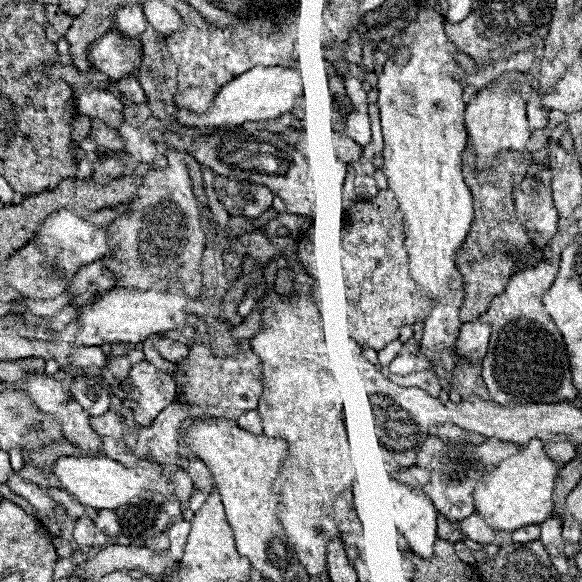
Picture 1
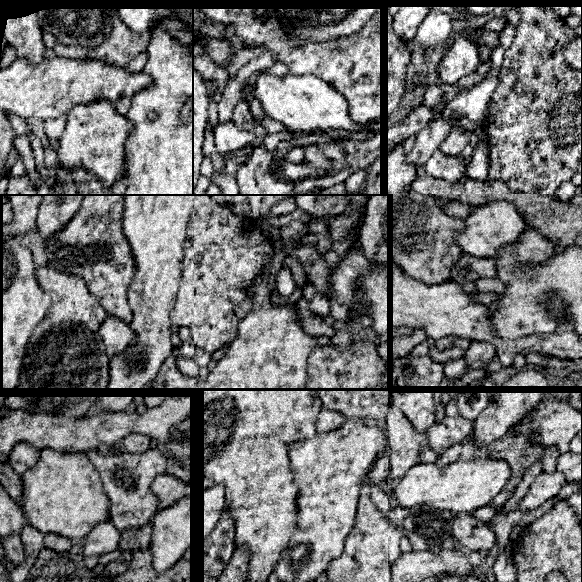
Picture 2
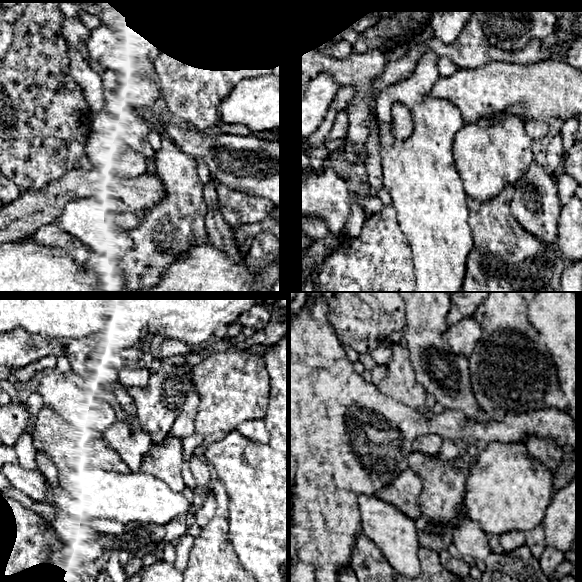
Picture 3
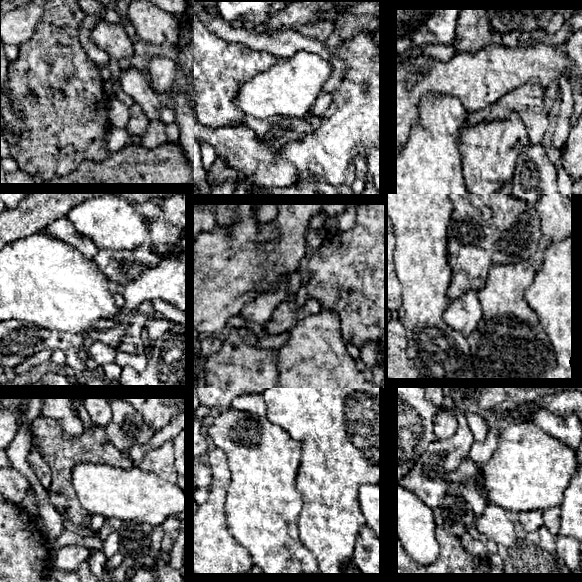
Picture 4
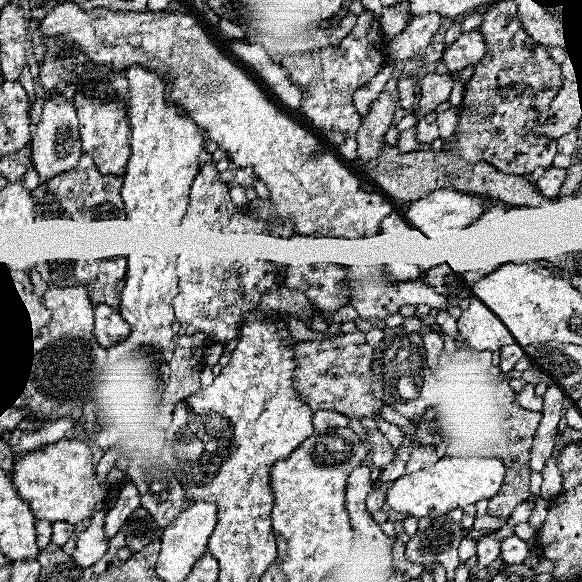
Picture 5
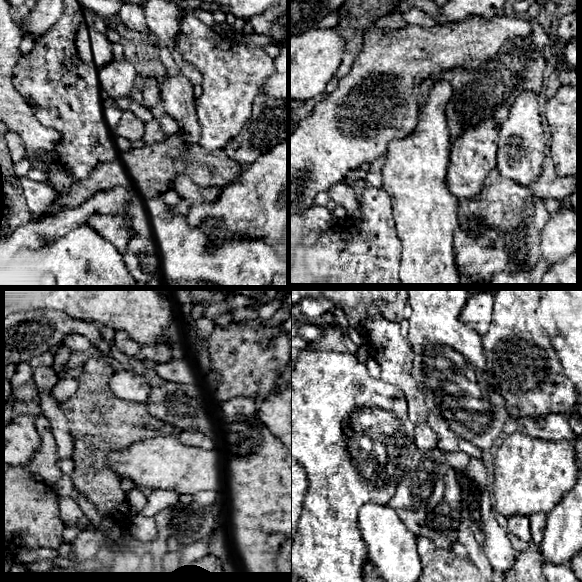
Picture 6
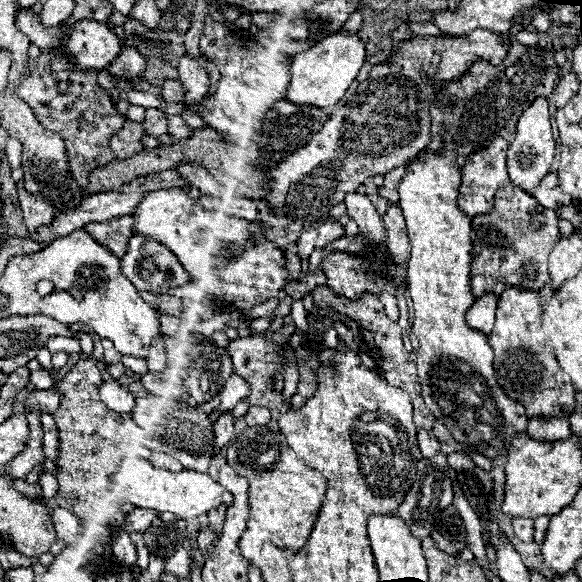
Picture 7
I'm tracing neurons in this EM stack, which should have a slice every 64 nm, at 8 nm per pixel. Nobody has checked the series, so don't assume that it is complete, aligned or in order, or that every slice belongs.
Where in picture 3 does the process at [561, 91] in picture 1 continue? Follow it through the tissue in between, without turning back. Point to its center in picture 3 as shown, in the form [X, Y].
[551, 89]

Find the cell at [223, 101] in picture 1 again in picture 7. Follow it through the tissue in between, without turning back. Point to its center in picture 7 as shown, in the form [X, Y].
[320, 77]

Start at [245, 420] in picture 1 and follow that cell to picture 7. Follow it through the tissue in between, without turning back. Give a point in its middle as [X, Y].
[258, 416]

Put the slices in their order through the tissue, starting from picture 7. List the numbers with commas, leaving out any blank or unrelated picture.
7, 6, 5, 4, 3, 2, 1

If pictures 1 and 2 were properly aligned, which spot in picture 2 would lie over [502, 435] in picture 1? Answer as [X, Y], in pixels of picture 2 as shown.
[81, 445]

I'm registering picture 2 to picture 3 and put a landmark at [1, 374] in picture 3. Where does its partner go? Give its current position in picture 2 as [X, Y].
[580, 370]

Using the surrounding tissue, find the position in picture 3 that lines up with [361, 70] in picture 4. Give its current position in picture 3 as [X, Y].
[380, 87]

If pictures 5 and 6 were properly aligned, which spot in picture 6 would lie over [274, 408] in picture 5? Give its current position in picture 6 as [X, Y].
[298, 401]

